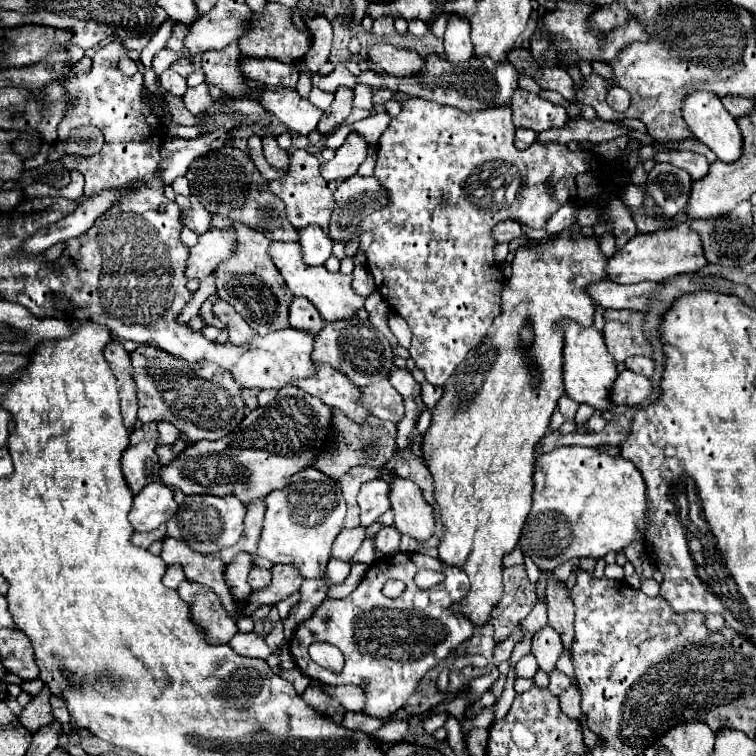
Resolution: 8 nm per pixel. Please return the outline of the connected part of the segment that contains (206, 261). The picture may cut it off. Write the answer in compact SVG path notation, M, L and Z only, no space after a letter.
M230 227L224 229L208 229L204 235L198 237L198 243L190 249L188 257L188 269L186 275L188 279L204 279L210 275L218 263L228 259L228 255L234 255L236 249L236 231Z

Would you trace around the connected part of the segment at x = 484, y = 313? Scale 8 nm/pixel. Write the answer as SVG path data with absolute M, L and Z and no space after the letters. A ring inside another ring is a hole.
M408 99L402 107L404 109L400 111L400 115L390 121L390 125L384 129L384 133L382 133L382 137L378 141L378 159L376 159L376 167L374 167L374 177L388 191L388 203L382 209L378 209L376 213L364 217L358 227L374 233L374 243L366 251L368 269L372 273L374 283L376 283L380 295L384 297L384 301L392 307L392 311L396 311L408 323L408 327L412 331L412 345L410 345L408 351L410 351L416 367L424 371L426 381L430 381L432 385L442 387L448 381L448 377L452 375L452 371L458 367L458 363L468 355L468 351L480 343L480 339L486 335L488 327L492 325L492 321L502 313L500 295L502 295L502 289L504 289L504 275L500 275L500 265L496 263L494 257L496 242L491 237L494 225L504 221L504 219L516 219L516 221L526 223L526 225L544 225L550 219L550 215L558 211L560 205L564 205L564 203L574 199L574 195L578 191L576 177L580 173L586 173L588 170L595 176L598 184L600 184L598 170L601 170L601 180L609 179L609 187L604 187L604 189L608 193L620 193L620 187L618 187L614 178L621 168L613 162L613 166L611 164L611 174L608 174L607 165L609 164L605 160L600 159L599 162L595 160L594 162L587 163L584 161L584 153L580 149L578 151L570 151L566 145L556 145L556 143L548 143L548 145L532 143L528 149L518 151L514 147L514 143L512 143L514 125L512 125L512 109L509 105L492 107L492 109L484 109L484 111L468 111L468 113L464 113L464 111L460 111L456 107L440 105L436 101ZM550 177L554 177L554 181L552 181L554 183L554 197L550 197L550 191L548 191L548 185L546 185Z

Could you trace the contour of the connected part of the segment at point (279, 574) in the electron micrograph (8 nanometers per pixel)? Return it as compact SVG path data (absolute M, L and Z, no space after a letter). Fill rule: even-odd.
M274 565L272 569L272 581L268 587L264 587L262 591L254 591L248 599L248 607L246 611L254 611L260 605L274 605L286 597L290 597L292 593L300 591L300 583L302 583L302 575L300 571L296 571L296 567L292 565Z

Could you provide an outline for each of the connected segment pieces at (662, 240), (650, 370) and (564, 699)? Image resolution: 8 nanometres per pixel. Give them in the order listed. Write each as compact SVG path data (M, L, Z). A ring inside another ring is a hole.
M678 223L676 227L670 227L670 229L660 229L660 231L654 231L648 235L638 233L636 237L632 237L624 245L622 251L614 253L608 259L606 273L612 281L622 283L622 285L630 285L630 283L640 283L640 281L632 281L632 279L664 281L664 279L680 275L680 273L700 271L706 263L708 261L702 251L700 235L696 231L692 231L692 227L688 223Z
M630 357L630 359L626 359L626 367L632 369L634 373L640 373L646 377L652 377L656 373L656 363L648 357Z
M568 687L562 695L560 695L560 705L562 705L562 711L568 715L568 717L574 717L574 719L582 719L582 709L580 709L580 691L578 687Z

